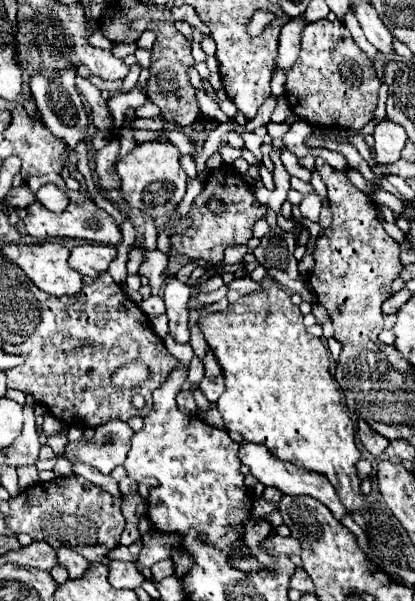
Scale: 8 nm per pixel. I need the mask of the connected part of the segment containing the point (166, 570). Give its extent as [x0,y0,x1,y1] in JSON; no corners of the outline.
[152,558,174,582]

